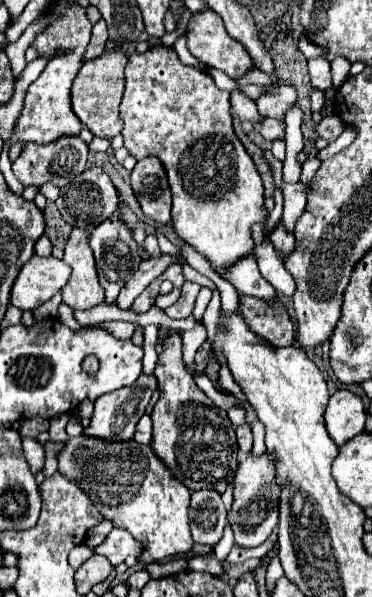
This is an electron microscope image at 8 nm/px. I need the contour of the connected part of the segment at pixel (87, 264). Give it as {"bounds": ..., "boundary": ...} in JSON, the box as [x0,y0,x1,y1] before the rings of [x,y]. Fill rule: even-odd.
{"bounds":[62,228,104,310],"boundary":[[[72,228],[64,248],[64,262],[72,268],[72,276],[62,288],[62,302],[74,310],[88,310],[104,302],[104,290],[98,284],[94,252],[88,240],[88,230]]]}

